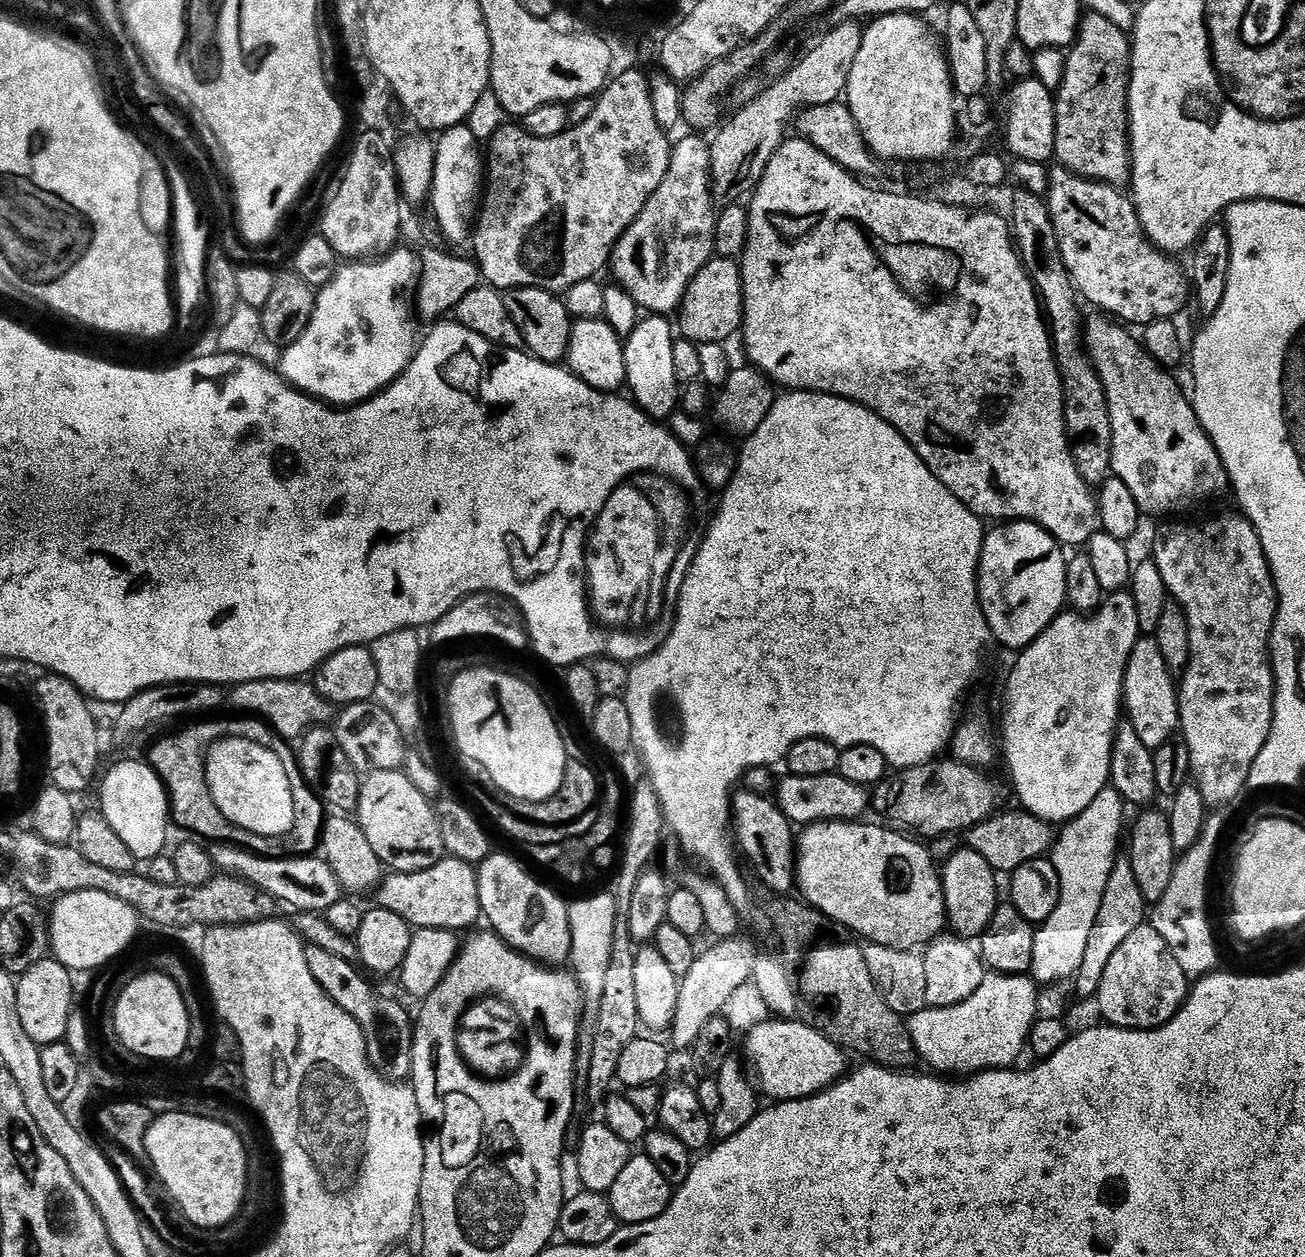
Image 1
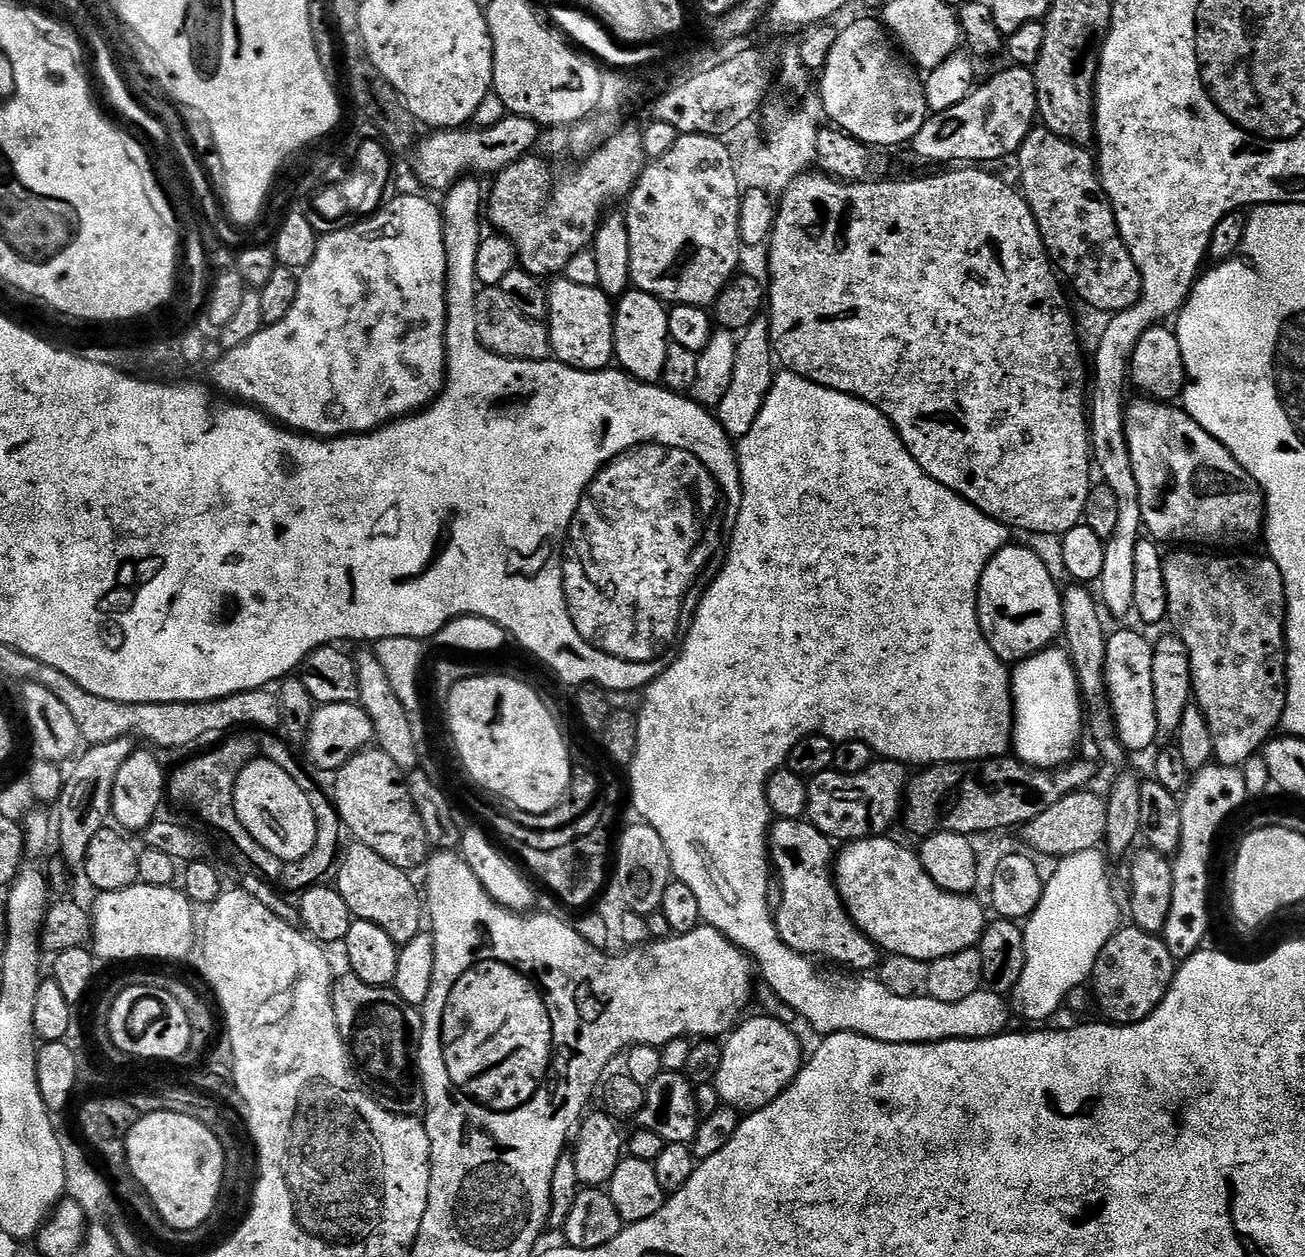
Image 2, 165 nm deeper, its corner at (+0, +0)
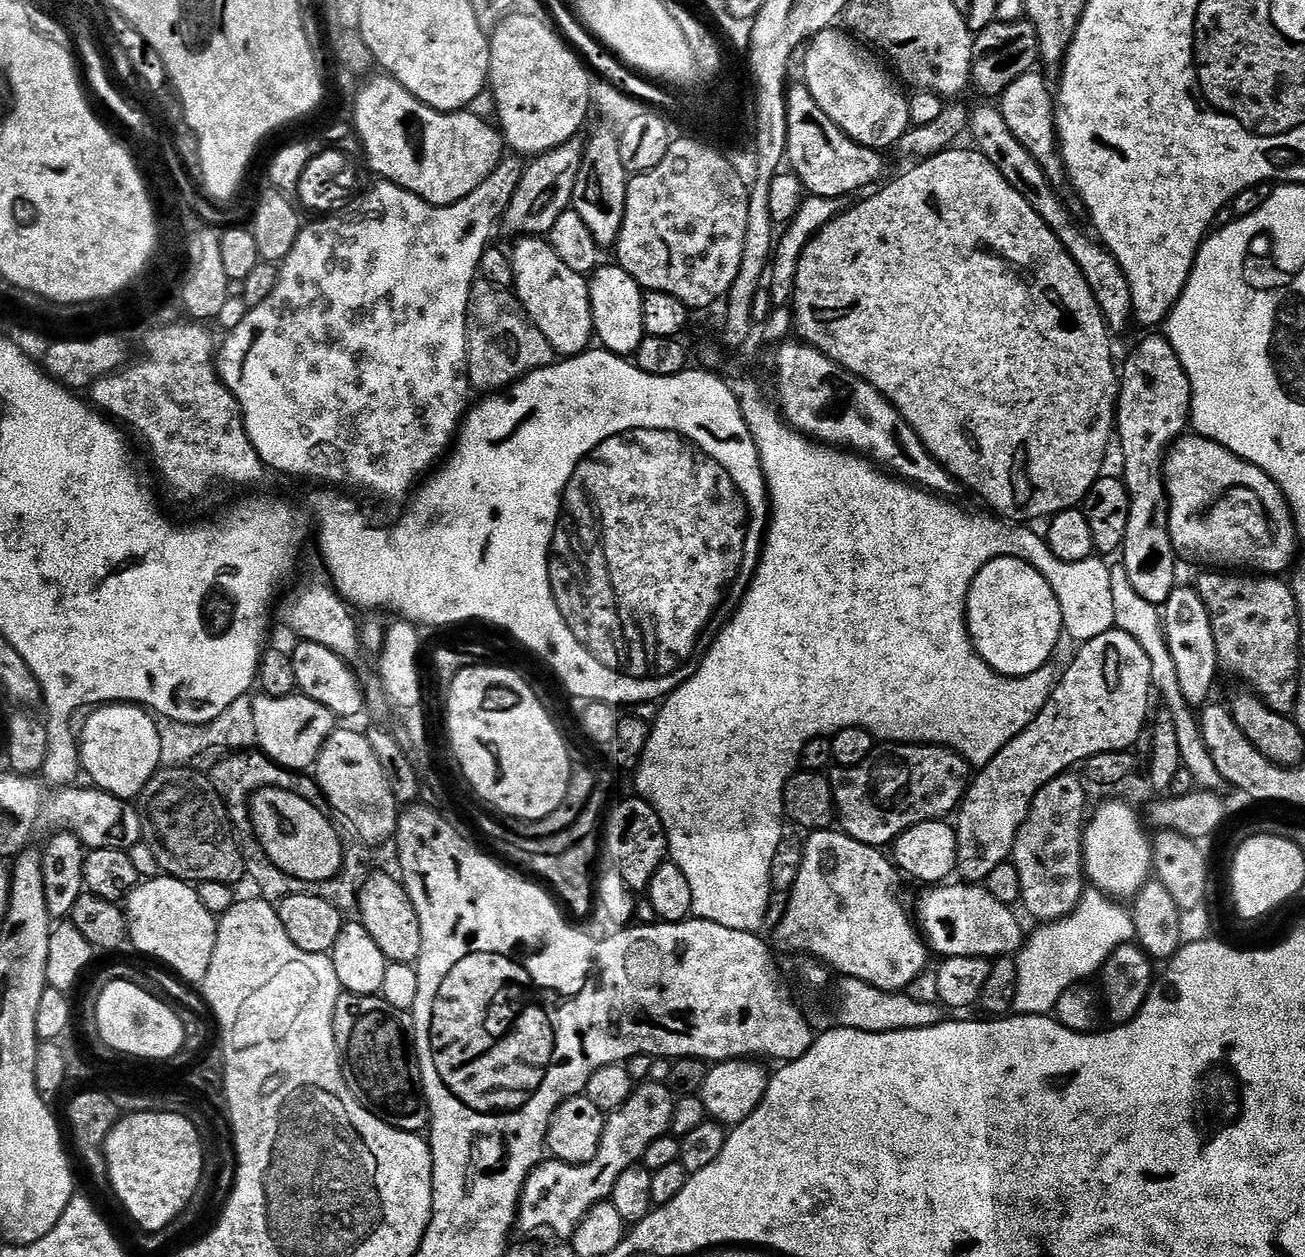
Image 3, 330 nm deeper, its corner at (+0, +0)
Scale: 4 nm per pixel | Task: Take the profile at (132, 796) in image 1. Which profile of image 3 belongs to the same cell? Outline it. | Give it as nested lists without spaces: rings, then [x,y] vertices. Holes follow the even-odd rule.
[[[105,704],[88,714],[88,721],[84,724],[85,734],[100,736],[92,752],[91,783],[123,802],[135,801],[146,782],[150,782],[152,775],[161,767],[161,743],[158,742],[156,720],[139,704]]]

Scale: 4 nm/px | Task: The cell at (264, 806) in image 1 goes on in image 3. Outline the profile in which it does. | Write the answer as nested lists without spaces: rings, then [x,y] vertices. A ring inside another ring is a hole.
[[[278,788],[259,789],[251,796],[250,805],[253,830],[274,866],[306,883],[340,875],[345,845],[340,844],[340,836],[325,813],[319,812],[305,798]]]

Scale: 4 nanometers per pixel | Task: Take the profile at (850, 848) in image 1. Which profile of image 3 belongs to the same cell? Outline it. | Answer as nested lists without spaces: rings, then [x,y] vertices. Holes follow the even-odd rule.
[[[944,882],[939,886],[929,887],[920,896],[920,901],[914,908],[914,920],[918,931],[924,937],[929,949],[937,952],[937,957],[949,956],[983,956],[995,958],[1005,954],[1016,954],[1026,940],[1026,932],[1020,929],[1020,920],[1012,913],[1009,905],[1003,904],[992,897],[984,886],[973,886],[968,882]]]

